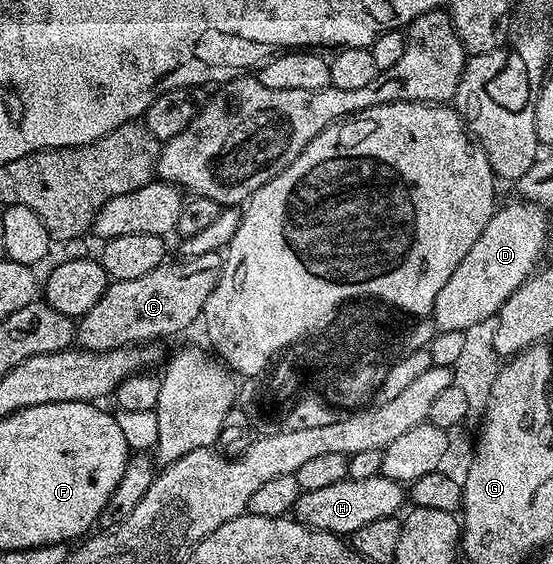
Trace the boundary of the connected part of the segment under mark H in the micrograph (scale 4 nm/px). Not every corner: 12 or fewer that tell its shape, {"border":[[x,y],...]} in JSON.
{"border":[[380,473],[302,491],[293,517],[349,536],[404,509]]}

